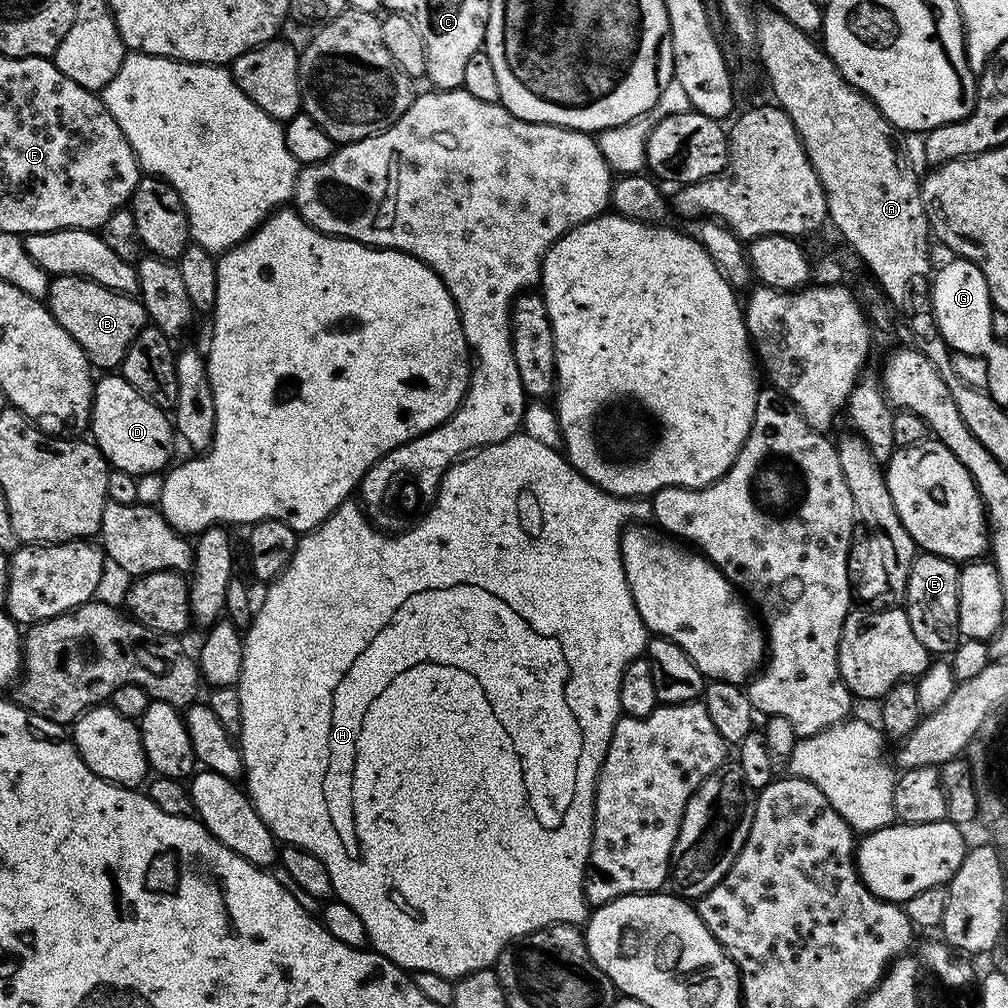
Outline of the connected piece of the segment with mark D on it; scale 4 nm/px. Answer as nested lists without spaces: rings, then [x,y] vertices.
[[[123,375],[101,376],[104,377],[101,380],[99,377],[94,384],[90,421],[90,436],[100,453],[112,468],[129,472],[137,478],[167,469],[174,441],[174,424],[169,413],[138,394]]]

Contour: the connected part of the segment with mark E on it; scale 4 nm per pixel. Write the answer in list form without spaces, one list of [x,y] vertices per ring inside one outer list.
[[[921,551],[910,566],[910,578],[902,594],[902,604],[910,618],[914,635],[922,646],[926,646],[929,654],[951,654],[961,642],[958,626],[959,577],[957,561],[947,560],[933,552]]]

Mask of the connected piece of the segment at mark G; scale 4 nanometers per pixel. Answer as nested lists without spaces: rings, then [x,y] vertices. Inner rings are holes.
[[[951,257],[941,269],[935,271],[931,281],[932,313],[936,326],[951,351],[983,356],[984,346],[996,340],[992,314],[994,305],[984,271],[972,260]]]

